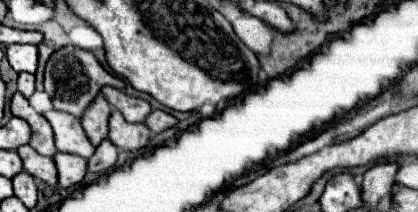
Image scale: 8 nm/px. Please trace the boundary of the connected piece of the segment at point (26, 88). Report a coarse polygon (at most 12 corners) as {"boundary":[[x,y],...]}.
{"boundary":[[19,74],[19,92],[29,98],[35,92],[35,76]]}

